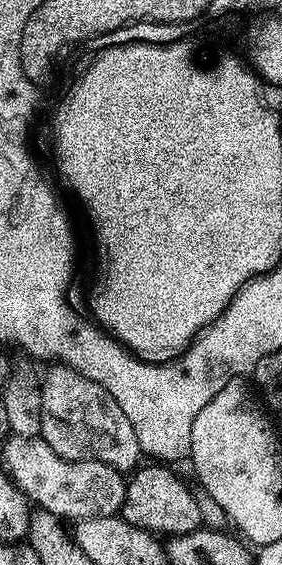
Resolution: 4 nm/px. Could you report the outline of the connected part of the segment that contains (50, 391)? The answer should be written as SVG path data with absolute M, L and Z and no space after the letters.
M56 363L48 368L51 369L44 374L43 384L41 380L41 405L45 413L40 418L41 439L58 456L66 460L96 460L109 465L120 474L130 473L140 463L141 453L139 439L135 436L135 431L125 418L125 414L115 405L114 400L107 395L107 391L101 385L93 383L65 364Z

